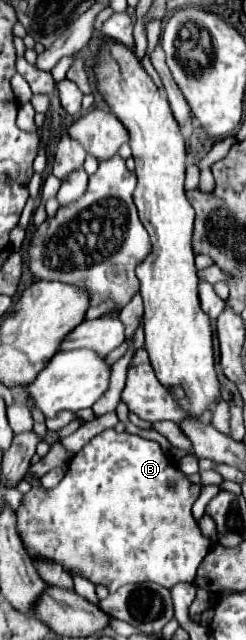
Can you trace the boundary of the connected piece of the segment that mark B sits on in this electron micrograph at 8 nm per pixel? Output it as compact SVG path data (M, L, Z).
M106 429L102 433L98 433L96 437L92 437L84 447L82 451L78 451L72 461L70 461L70 467L66 471L66 479L62 479L54 489L50 491L44 491L44 489L38 489L38 487L32 487L24 497L22 497L22 503L18 507L18 525L16 525L16 531L24 543L24 549L30 557L36 557L36 559L44 559L44 561L52 561L52 563L58 563L64 567L64 571L68 571L70 575L82 575L86 577L88 581L92 581L94 585L104 585L108 587L110 593L114 593L120 585L126 585L126 583L144 583L144 581L154 581L162 587L168 587L172 589L174 585L178 583L192 583L194 577L196 577L196 569L198 565L202 563L202 559L206 557L206 553L210 551L212 547L212 541L210 537L206 537L200 527L198 527L198 521L194 519L192 515L192 505L194 501L198 499L200 495L200 487L190 483L188 477L174 465L174 461L160 449L160 445L156 441L150 441L150 439L144 439L140 435L130 435L130 433L118 433L114 429Z

